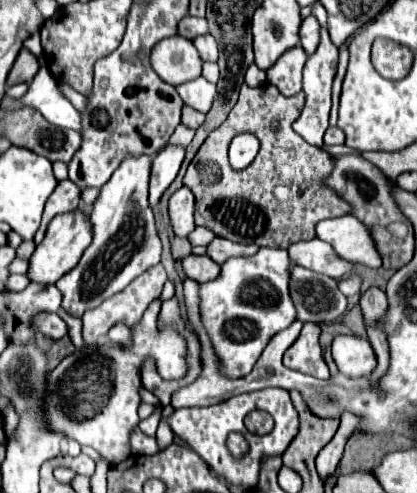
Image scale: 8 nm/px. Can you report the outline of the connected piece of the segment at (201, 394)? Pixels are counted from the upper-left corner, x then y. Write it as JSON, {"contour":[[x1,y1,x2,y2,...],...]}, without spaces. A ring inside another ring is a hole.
{"contour":[[201,354,203,372,195,382,177,390,171,396,173,408,191,408,191,406,213,406,225,402,237,394,243,394,243,378,231,380,219,374,219,362,215,354]]}

